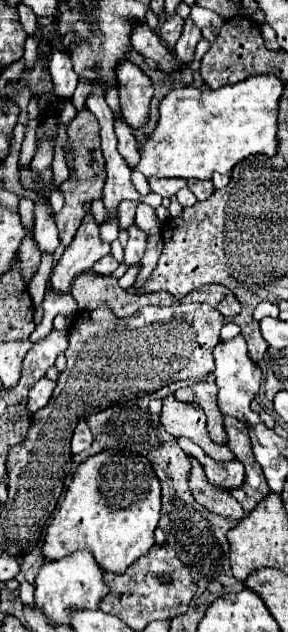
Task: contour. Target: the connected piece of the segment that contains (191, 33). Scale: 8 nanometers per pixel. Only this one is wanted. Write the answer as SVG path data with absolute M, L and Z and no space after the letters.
M188 18L184 24L184 30L182 30L182 36L180 36L178 44L174 46L174 52L176 52L176 58L180 60L180 64L184 64L184 66L192 64L194 50L196 50L196 44L200 38L202 38L200 28L196 28L194 22Z

